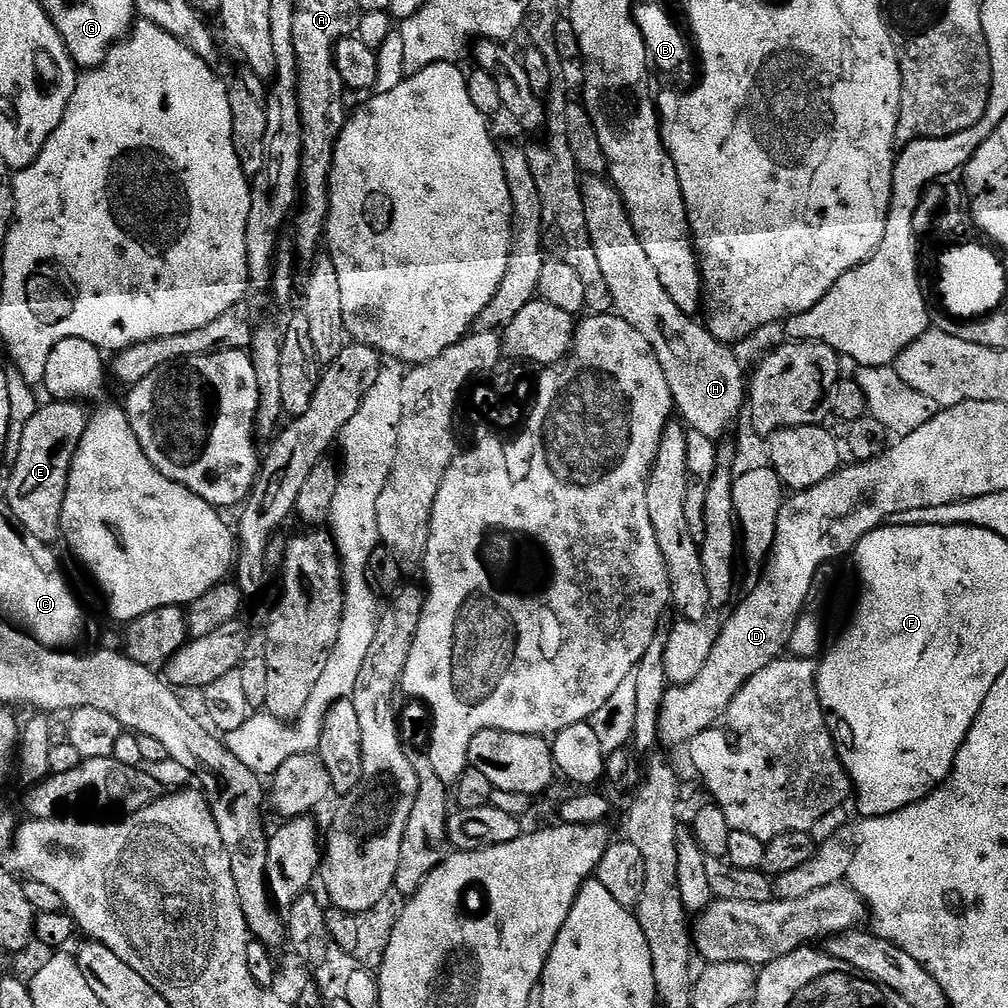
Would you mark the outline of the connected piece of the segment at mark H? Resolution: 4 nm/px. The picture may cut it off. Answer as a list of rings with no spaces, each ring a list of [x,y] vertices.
[[[589,176],[580,189],[586,206],[586,230],[590,230],[594,255],[610,286],[615,315],[630,322],[630,326],[650,342],[658,362],[662,362],[666,382],[670,382],[670,394],[679,419],[691,431],[719,441],[720,435],[746,408],[746,372],[744,376],[739,358],[729,345],[715,340],[699,319],[682,314],[682,310],[670,302],[670,294],[666,294],[658,273],[650,266],[650,258],[646,258],[646,250],[642,250],[642,242],[638,242],[624,197],[611,179]]]

